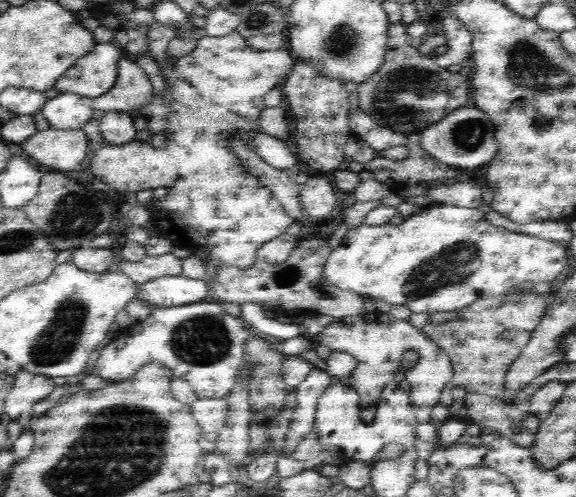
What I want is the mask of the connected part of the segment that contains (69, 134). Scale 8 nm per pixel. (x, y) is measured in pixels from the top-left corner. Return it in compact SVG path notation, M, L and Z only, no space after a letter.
M50 128L38 131L22 144L26 157L57 171L78 170L89 162L88 155L93 153L90 138L83 129Z

